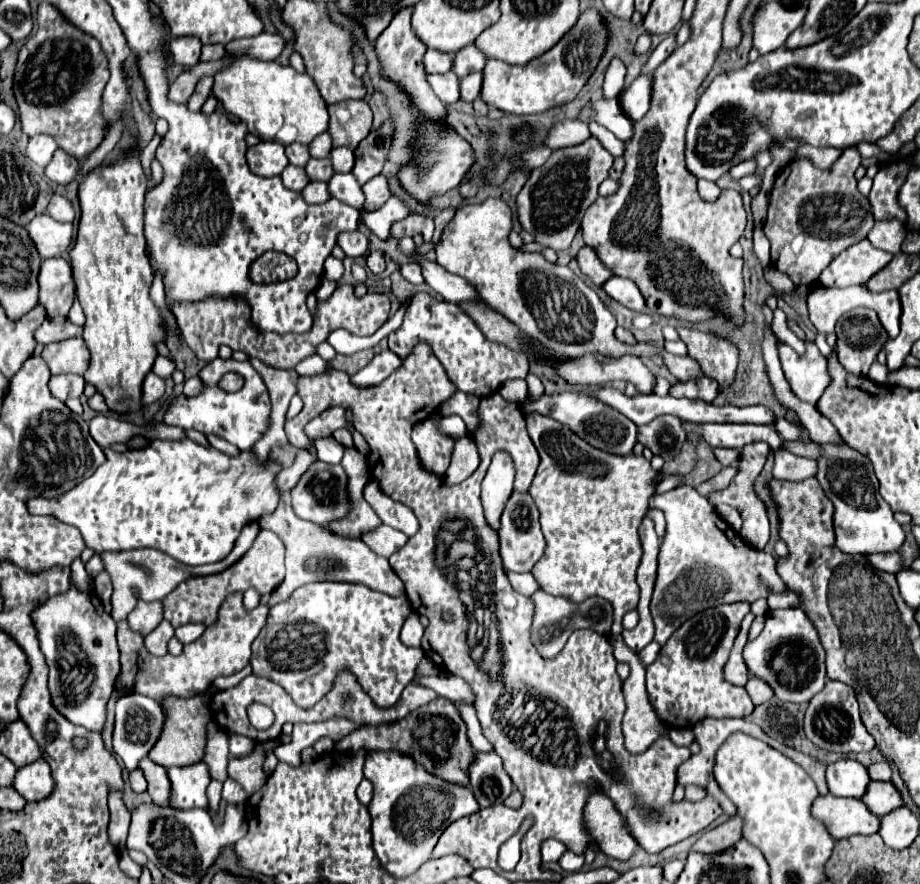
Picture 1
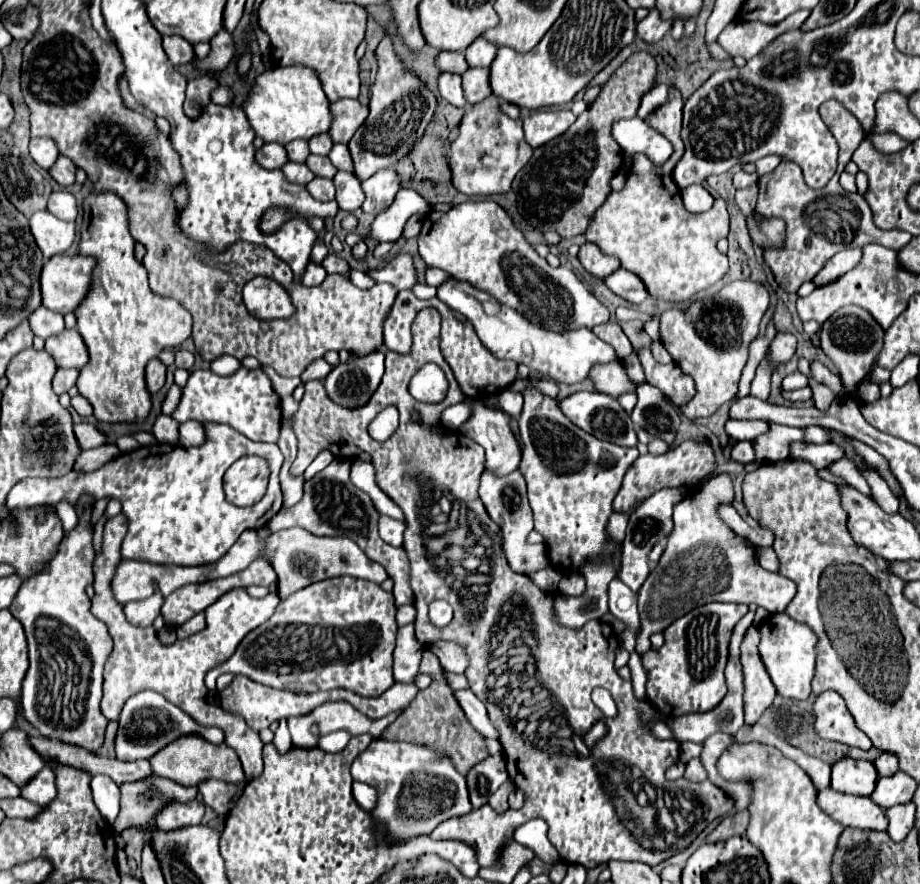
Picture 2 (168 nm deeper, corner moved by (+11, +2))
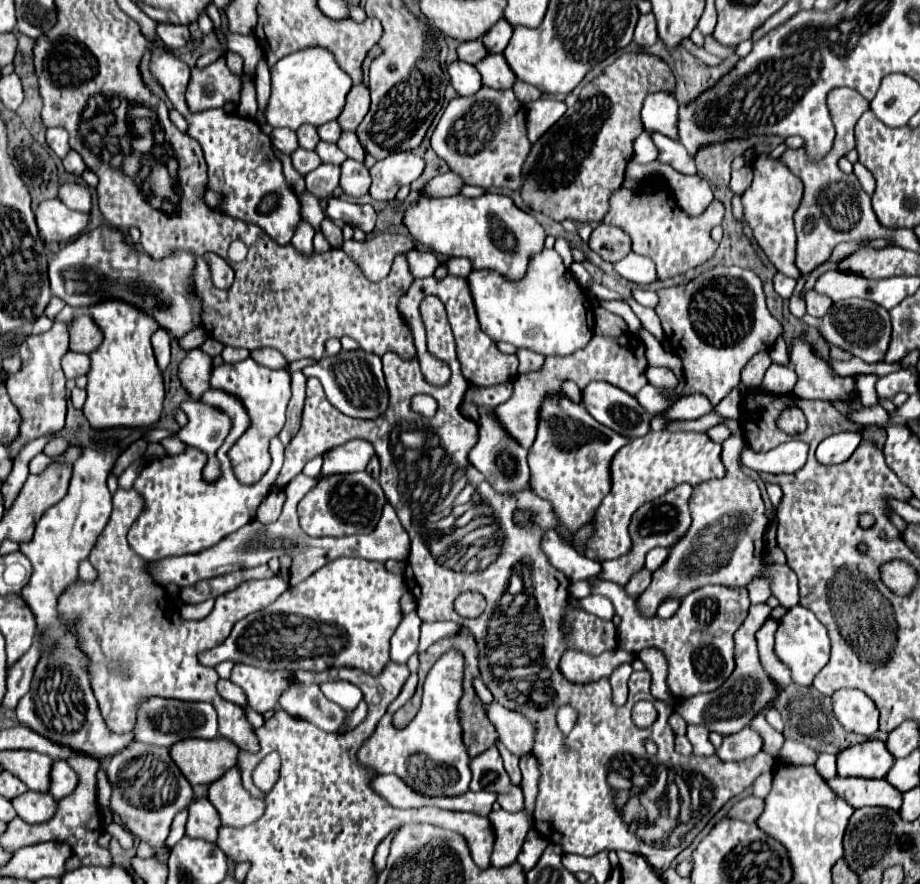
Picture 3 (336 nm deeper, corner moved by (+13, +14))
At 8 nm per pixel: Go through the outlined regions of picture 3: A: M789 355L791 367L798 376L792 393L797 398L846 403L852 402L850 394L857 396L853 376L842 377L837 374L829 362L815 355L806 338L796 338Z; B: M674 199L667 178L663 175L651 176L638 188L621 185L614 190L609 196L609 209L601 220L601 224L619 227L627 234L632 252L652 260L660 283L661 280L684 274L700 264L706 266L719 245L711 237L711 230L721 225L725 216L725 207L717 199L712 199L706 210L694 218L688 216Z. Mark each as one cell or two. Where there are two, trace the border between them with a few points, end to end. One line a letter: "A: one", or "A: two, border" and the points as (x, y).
A: one
B: one

